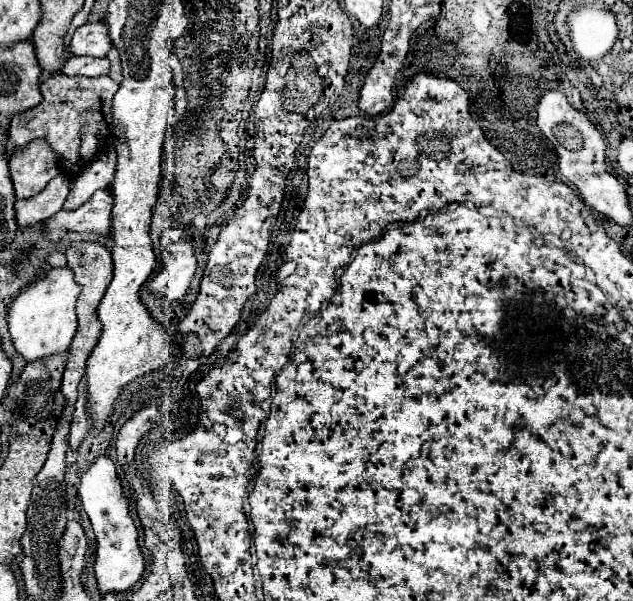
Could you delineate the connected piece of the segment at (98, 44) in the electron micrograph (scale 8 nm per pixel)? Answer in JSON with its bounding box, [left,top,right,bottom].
[69,23,111,57]

